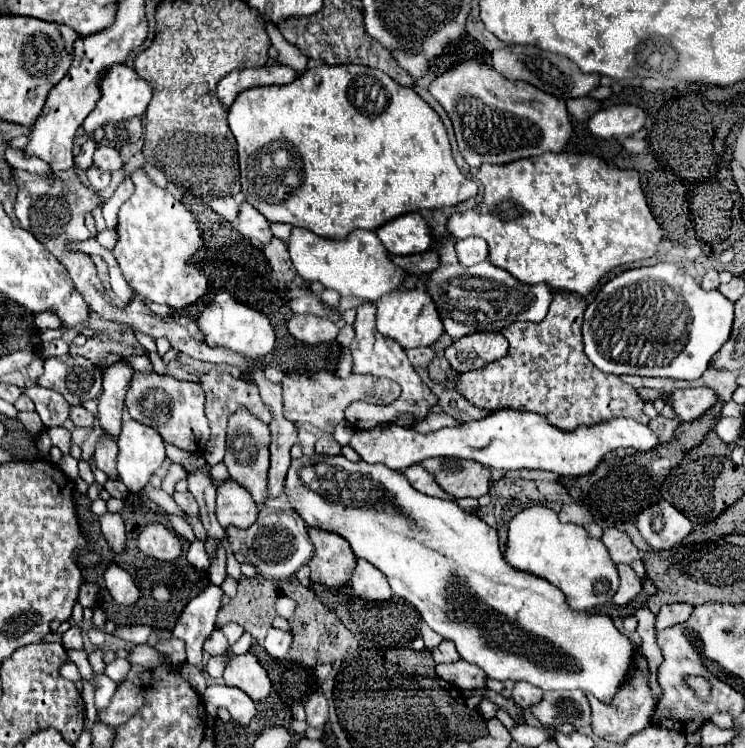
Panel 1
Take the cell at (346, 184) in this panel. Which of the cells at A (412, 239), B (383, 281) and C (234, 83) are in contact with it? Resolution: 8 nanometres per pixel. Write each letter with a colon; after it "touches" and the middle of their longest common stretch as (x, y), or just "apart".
A: touches (395, 217)
B: touches (331, 237)
C: touches (260, 86)

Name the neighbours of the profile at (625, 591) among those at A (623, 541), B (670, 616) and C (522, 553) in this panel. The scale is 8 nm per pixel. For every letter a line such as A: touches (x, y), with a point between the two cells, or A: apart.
A: touches (632, 568)
B: apart
C: touches (618, 583)

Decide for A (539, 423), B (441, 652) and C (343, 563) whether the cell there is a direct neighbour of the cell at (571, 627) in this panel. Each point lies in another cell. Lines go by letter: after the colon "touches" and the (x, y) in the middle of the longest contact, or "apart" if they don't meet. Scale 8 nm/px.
A: touches (382, 464)
B: touches (455, 646)
C: touches (339, 535)

